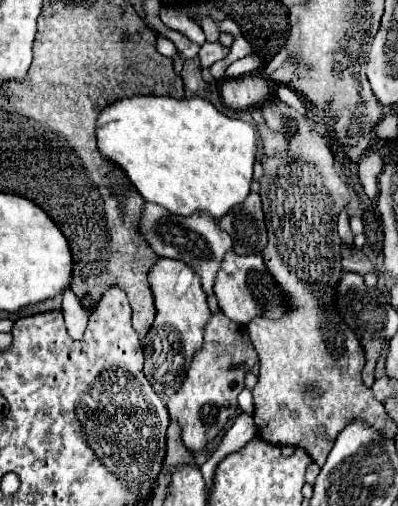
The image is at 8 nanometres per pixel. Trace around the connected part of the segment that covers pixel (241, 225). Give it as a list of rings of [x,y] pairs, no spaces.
[[[251,192],[243,206],[233,208],[219,220],[219,226],[233,238],[237,254],[261,254],[267,246],[267,230],[259,194]]]

